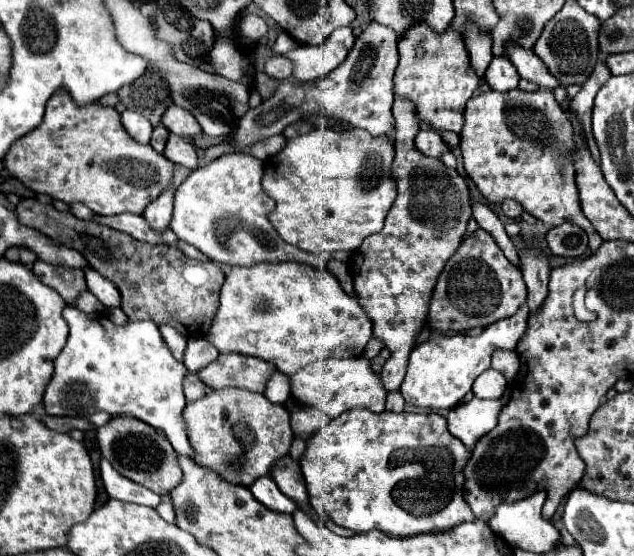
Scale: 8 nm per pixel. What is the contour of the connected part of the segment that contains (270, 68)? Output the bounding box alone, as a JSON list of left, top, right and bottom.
[265,55,293,79]

